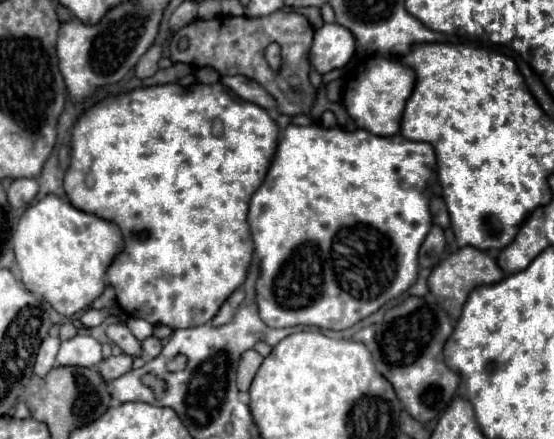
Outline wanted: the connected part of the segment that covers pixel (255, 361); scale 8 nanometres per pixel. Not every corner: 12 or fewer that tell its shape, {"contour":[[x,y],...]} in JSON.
{"contour":[[247,350],[237,368],[237,388],[247,392],[263,356]]}

